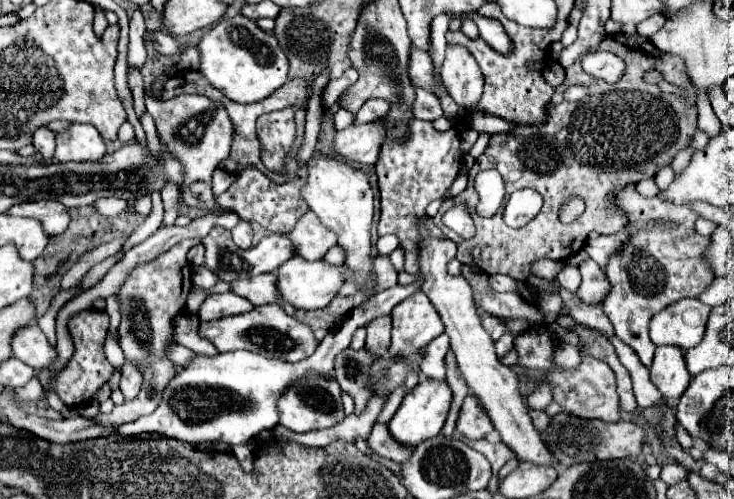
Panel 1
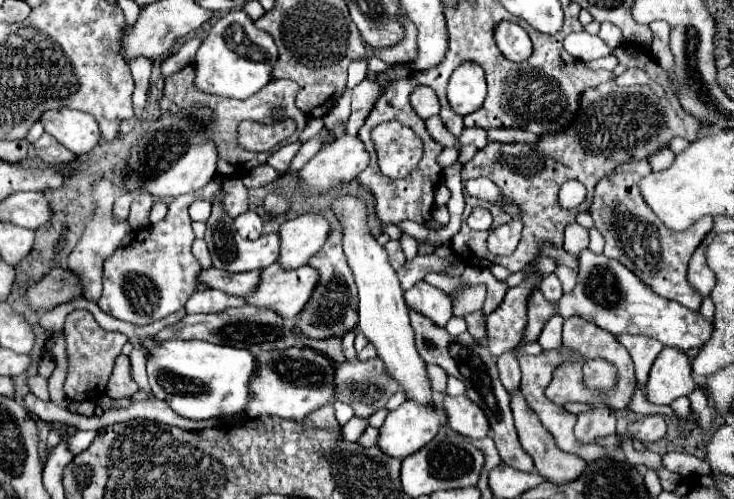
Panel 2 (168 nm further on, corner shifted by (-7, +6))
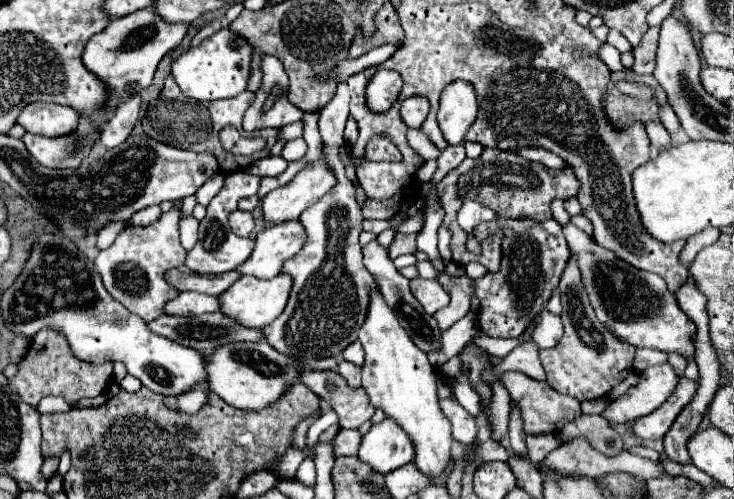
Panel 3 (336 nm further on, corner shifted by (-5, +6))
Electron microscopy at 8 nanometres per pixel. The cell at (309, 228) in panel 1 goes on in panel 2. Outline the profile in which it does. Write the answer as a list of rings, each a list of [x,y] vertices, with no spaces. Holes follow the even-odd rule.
[[[305,213],[295,219],[285,221],[279,227],[281,235],[281,251],[277,263],[283,269],[297,269],[309,263],[309,257],[321,249],[321,245],[329,239],[331,223],[323,215]]]

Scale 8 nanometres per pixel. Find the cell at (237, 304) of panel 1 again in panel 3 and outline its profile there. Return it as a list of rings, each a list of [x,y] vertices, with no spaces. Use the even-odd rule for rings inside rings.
[[[183,291],[175,299],[167,301],[163,311],[167,315],[203,315],[203,313],[219,311],[219,303],[213,295]]]

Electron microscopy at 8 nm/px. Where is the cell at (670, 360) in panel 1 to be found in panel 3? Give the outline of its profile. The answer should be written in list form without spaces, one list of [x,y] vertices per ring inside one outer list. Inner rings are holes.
[[[669,363],[649,367],[641,373],[641,381],[625,395],[611,401],[601,413],[609,423],[631,423],[653,413],[675,391],[679,377]]]

